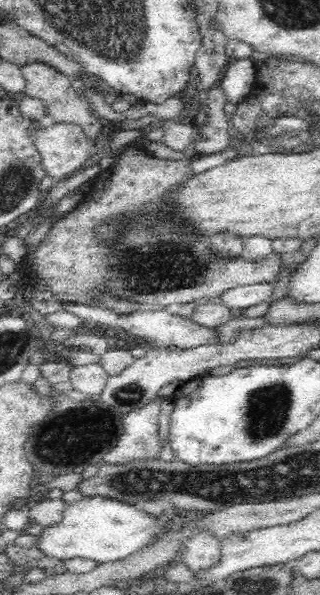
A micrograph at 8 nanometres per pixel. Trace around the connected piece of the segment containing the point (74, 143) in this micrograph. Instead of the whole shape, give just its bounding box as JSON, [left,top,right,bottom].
[35,123,93,182]

